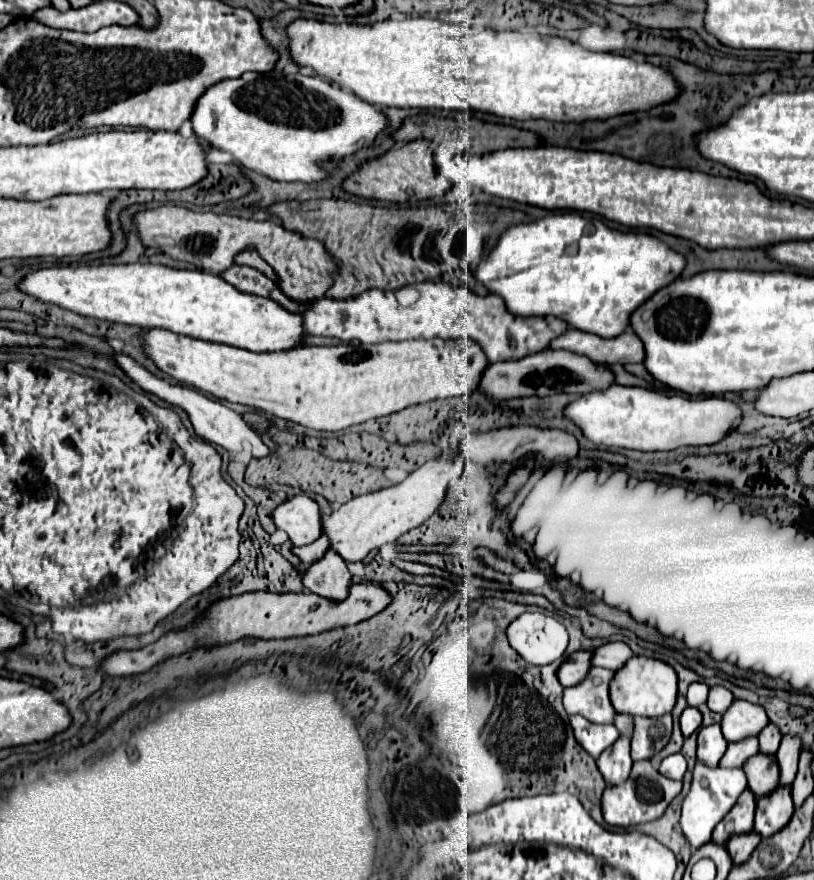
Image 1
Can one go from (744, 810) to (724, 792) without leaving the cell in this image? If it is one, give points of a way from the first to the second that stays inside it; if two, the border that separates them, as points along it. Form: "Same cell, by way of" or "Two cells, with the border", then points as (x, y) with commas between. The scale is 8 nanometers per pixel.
Two cells, with the border (711, 841), (714, 828), (721, 823), (724, 816), (734, 807), (734, 804), (737, 804), (742, 792), (748, 789)

